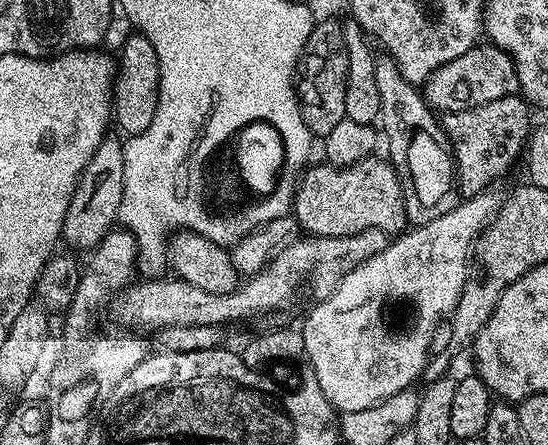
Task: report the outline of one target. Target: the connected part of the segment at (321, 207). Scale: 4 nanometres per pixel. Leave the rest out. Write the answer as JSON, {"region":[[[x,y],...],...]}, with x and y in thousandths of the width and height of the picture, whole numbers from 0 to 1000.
{"region":[[[701,351],[695,353],[666,353],[628,375],[599,366],[566,369],[544,404],[531,472],[551,517],[575,533],[624,533],[672,515],[690,515],[712,528],[730,526],[743,499],[732,396]]]}

